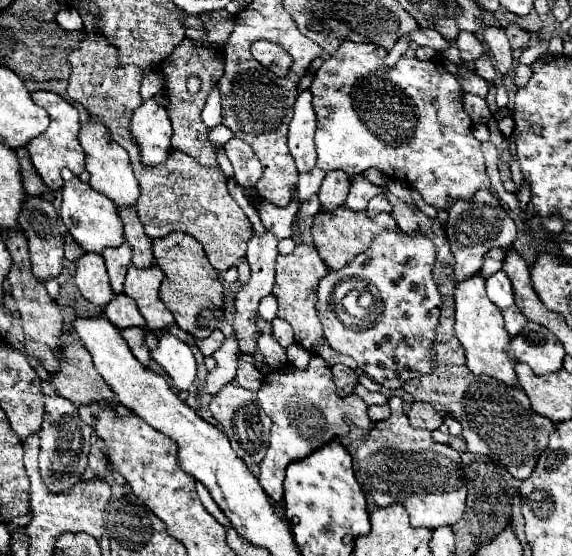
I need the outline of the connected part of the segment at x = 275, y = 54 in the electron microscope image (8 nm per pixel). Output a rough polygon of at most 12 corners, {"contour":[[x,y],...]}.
{"contour":[[272,41],[252,43],[252,57],[278,77],[292,67],[288,51]]}

